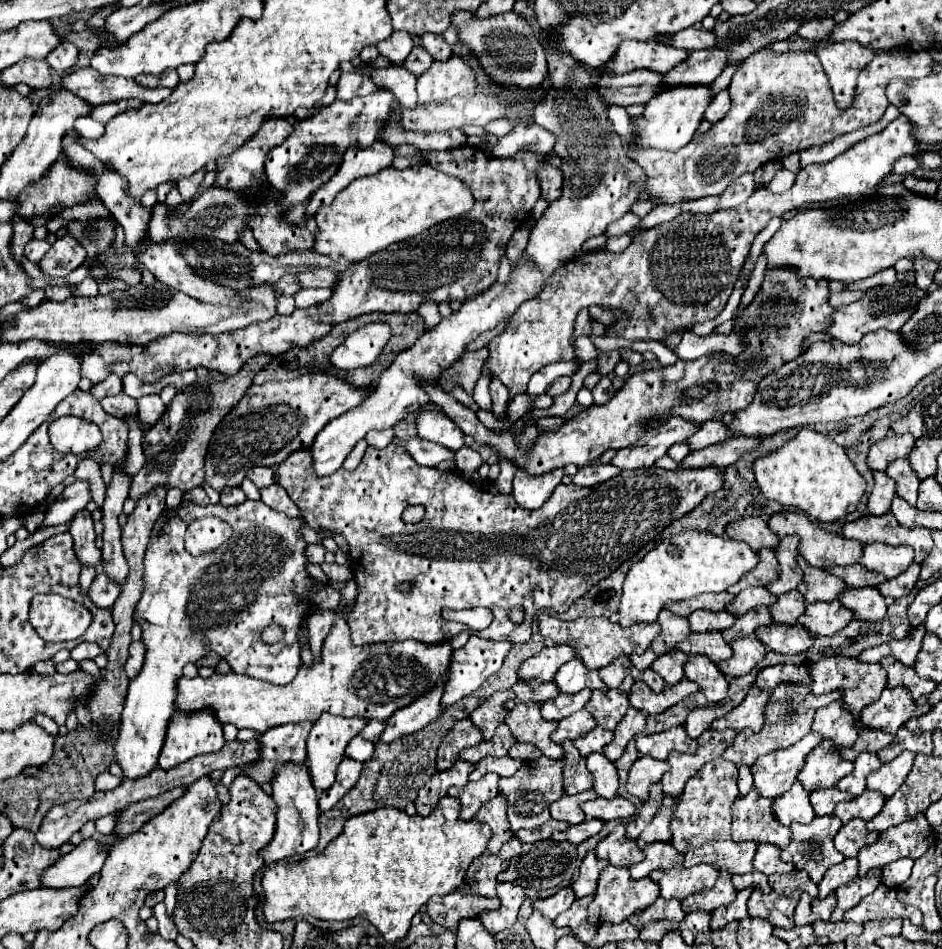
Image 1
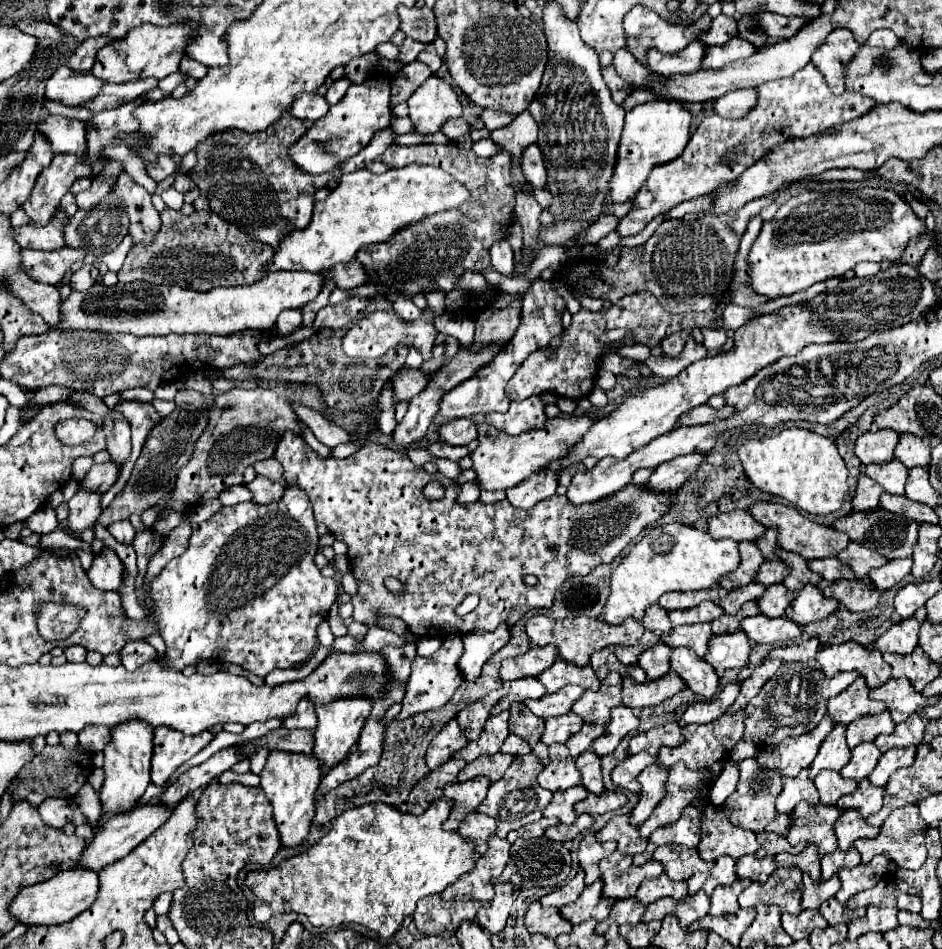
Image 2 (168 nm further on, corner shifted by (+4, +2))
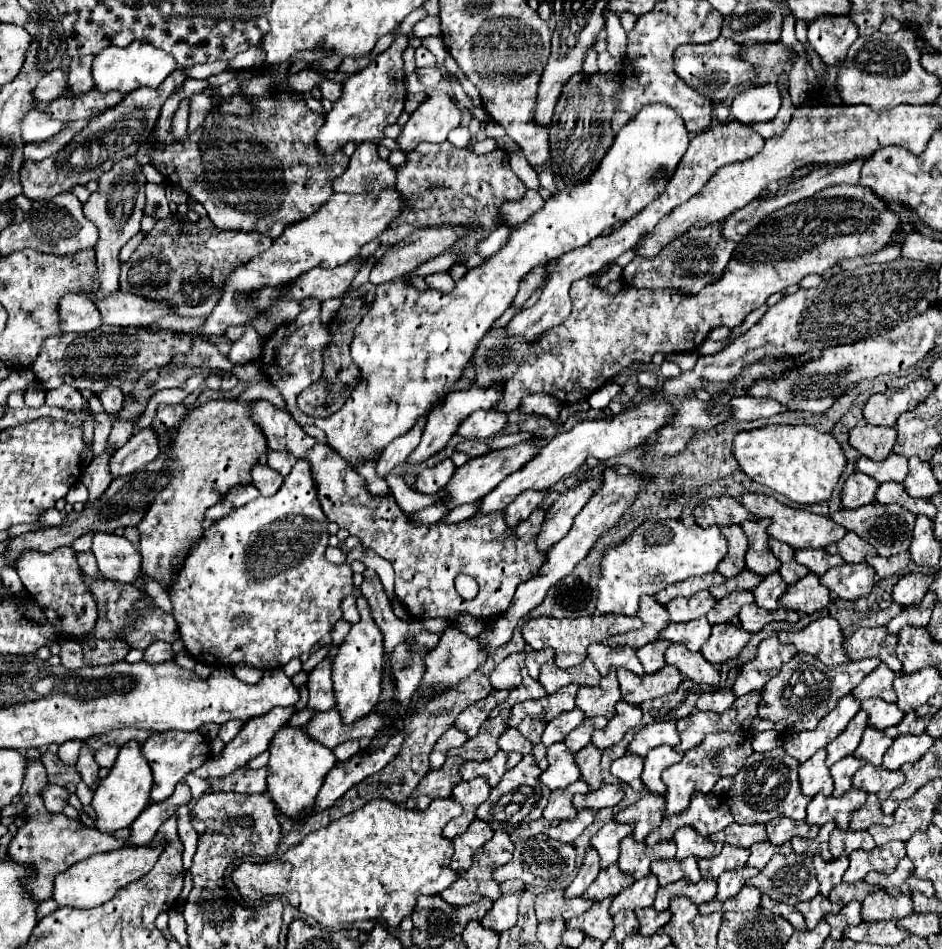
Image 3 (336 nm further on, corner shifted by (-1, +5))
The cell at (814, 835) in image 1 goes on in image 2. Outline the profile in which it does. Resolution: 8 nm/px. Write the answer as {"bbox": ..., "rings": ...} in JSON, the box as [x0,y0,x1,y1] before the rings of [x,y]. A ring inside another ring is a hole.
{"bbox":[788,802,842,856],"rings":[[[800,802],[794,808],[794,824],[788,830],[790,842],[796,846],[798,842],[816,844],[820,856],[826,852],[834,852],[838,848],[838,840],[834,834],[834,824],[842,816],[840,806],[826,804],[808,804]]]}

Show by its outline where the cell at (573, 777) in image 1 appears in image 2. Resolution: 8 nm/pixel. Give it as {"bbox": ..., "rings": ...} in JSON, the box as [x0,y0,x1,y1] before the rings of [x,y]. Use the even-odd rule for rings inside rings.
{"bbox":[538,744,580,792],"rings":[[[554,744],[554,746],[548,746],[548,752],[550,752],[550,764],[540,772],[538,784],[552,792],[578,786],[580,772],[574,766],[574,758],[570,756],[570,752],[566,752],[566,746]]]}

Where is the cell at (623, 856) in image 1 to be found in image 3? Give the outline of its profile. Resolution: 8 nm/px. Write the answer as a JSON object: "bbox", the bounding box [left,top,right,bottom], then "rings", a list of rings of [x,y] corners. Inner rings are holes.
{"bbox":[613,793,663,843],"rings":[[[647,793],[641,797],[637,803],[629,805],[627,809],[619,811],[613,819],[615,823],[629,823],[633,825],[633,839],[643,843],[645,837],[657,829],[663,821],[663,797],[661,795],[651,795]]]}

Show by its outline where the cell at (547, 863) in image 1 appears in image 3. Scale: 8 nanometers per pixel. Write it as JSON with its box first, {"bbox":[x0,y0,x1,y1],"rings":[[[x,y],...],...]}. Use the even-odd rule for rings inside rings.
{"bbox":[493,835,577,889],"rings":[[[535,835],[535,837],[529,837],[525,841],[515,843],[513,859],[507,865],[499,867],[493,873],[493,879],[497,883],[503,883],[507,879],[521,879],[525,885],[537,885],[537,887],[545,887],[545,889],[551,889],[551,887],[559,889],[559,887],[565,887],[567,881],[571,879],[571,875],[575,873],[575,869],[577,869],[575,857],[577,857],[577,853],[575,853],[573,845],[553,841],[547,835]]]}

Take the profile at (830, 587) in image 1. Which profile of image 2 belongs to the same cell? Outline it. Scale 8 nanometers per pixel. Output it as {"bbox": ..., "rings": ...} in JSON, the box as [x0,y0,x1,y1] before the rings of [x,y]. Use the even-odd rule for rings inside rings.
{"bbox":[776,548,822,594],"rings":[[[778,548],[776,552],[778,552],[778,558],[790,568],[788,576],[782,580],[782,584],[784,584],[790,592],[798,594],[806,584],[818,584],[818,582],[822,580],[818,574],[814,574],[814,572],[808,570],[806,560],[804,560],[802,556],[798,556],[798,554],[794,554],[794,552],[786,552],[786,550],[782,550],[782,548]]]}

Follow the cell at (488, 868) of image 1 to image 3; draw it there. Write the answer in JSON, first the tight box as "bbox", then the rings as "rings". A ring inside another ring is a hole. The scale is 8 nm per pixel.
{"bbox":[441,831,513,905],"rings":[[[495,831],[493,839],[485,843],[473,857],[473,865],[461,873],[461,877],[441,893],[451,905],[467,905],[481,897],[497,899],[499,885],[493,879],[493,871],[513,857],[513,843],[505,831]]]}

